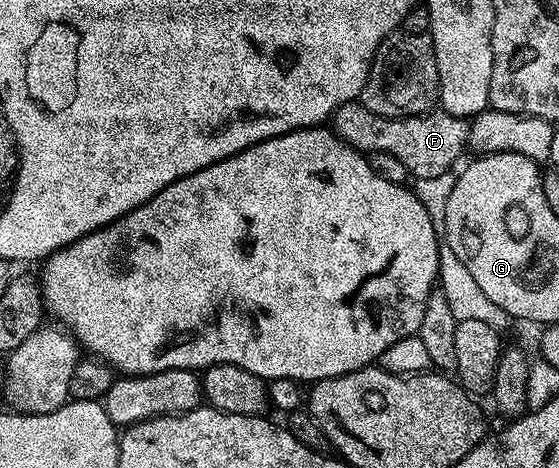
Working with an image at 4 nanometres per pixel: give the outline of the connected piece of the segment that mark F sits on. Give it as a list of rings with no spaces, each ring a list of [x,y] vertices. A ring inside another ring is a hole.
[[[359,101],[339,106],[330,119],[330,126],[343,142],[350,144],[365,155],[389,154],[402,160],[402,164],[406,164],[409,175],[413,179],[442,177],[459,160],[460,153],[465,153],[468,143],[468,122],[453,114],[429,112],[418,114],[414,118],[383,118],[361,106]]]

